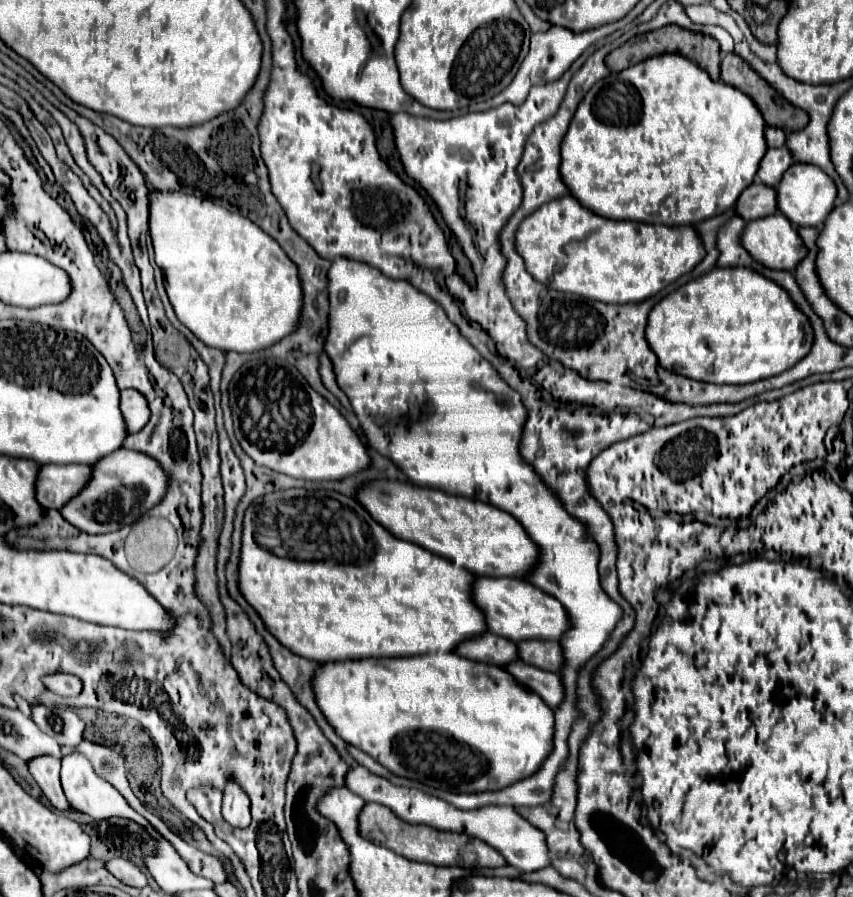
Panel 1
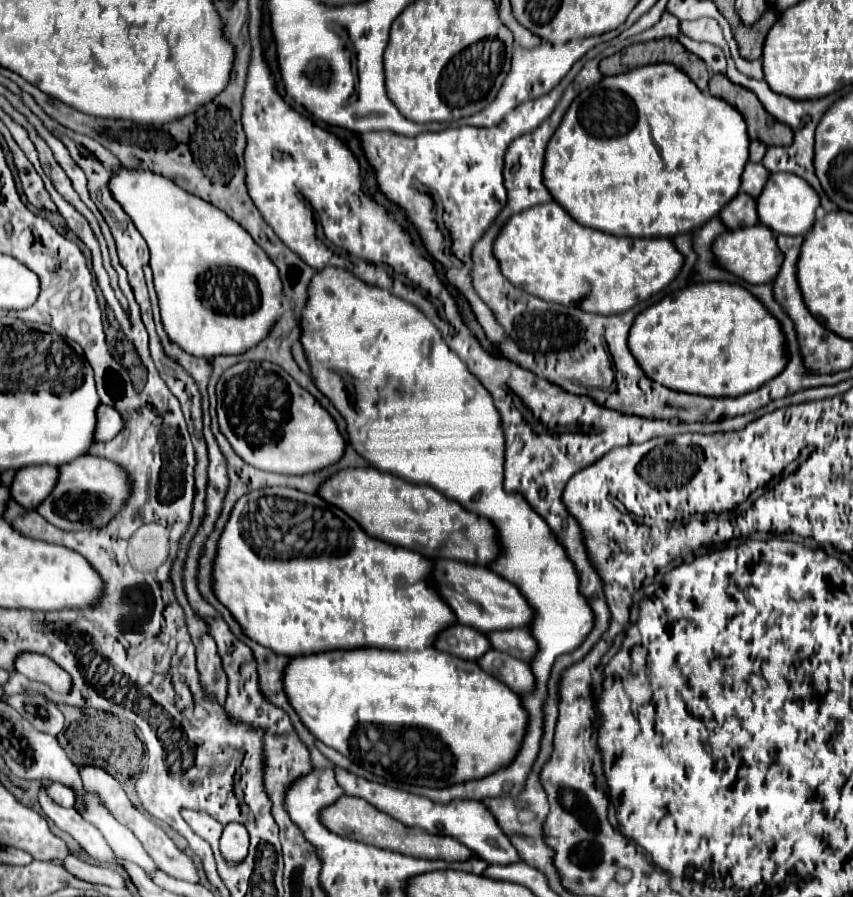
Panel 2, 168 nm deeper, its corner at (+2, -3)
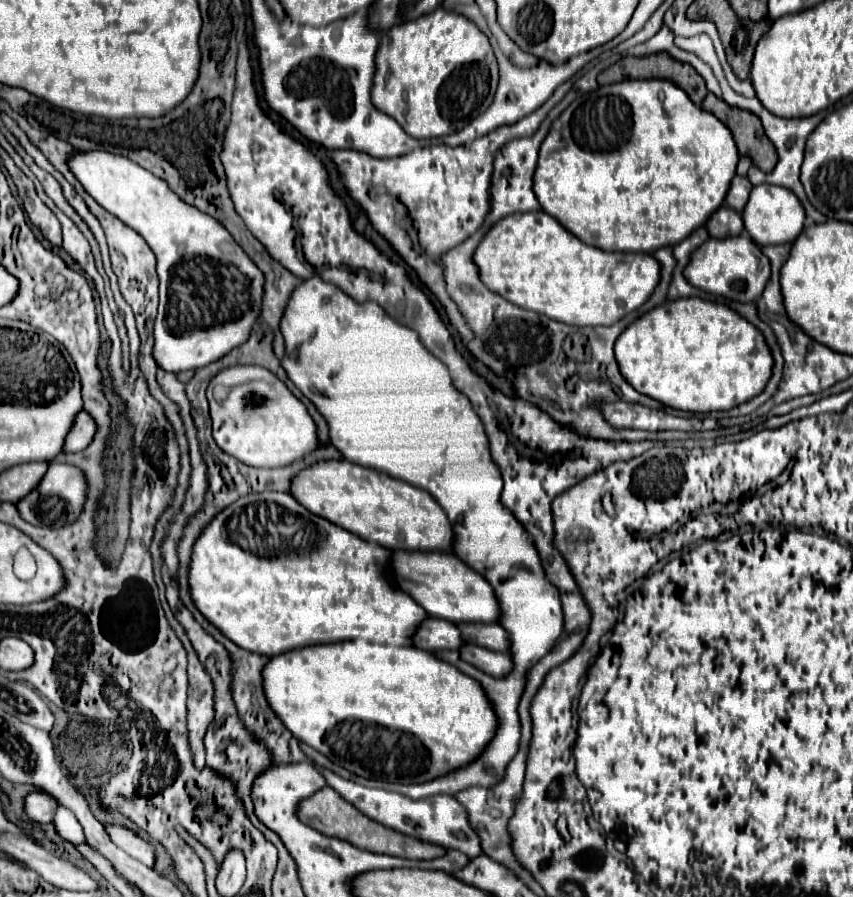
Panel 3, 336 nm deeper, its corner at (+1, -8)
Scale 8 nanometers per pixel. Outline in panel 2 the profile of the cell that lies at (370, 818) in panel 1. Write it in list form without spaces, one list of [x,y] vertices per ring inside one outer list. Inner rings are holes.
[[[344,795],[342,799],[338,799],[338,803],[330,805],[326,811],[322,811],[322,823],[326,823],[326,827],[330,827],[336,835],[342,835],[342,837],[366,843],[366,845],[374,845],[380,849],[390,849],[390,851],[396,851],[402,855],[418,857],[418,859],[442,859],[442,861],[452,863],[452,861],[468,861],[468,859],[476,857],[468,847],[458,843],[454,837],[432,835],[432,833],[426,833],[416,827],[406,827],[404,823],[378,811],[374,805],[370,805],[368,801],[364,801],[360,797]]]

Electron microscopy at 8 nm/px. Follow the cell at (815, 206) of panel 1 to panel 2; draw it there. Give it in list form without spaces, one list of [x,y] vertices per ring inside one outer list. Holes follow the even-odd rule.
[[[772,173],[770,179],[766,181],[762,195],[758,197],[760,221],[774,233],[784,235],[806,235],[814,225],[818,207],[820,207],[818,193],[802,177],[790,173]]]

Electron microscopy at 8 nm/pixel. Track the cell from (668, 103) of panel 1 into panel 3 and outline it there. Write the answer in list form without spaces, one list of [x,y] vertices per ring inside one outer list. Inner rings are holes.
[[[625,80],[619,84],[611,84],[611,86],[601,86],[589,94],[577,96],[561,112],[561,116],[553,120],[551,130],[539,148],[539,160],[537,160],[537,168],[533,174],[533,192],[541,204],[543,212],[553,216],[567,232],[577,236],[581,242],[595,246],[595,248],[601,248],[601,250],[653,254],[655,250],[659,250],[663,246],[675,246],[677,242],[685,240],[695,228],[705,226],[707,218],[719,206],[723,206],[729,182],[735,176],[737,162],[739,162],[737,146],[733,142],[729,128],[721,120],[711,116],[709,112],[695,106],[681,88],[677,88],[669,80]]]

